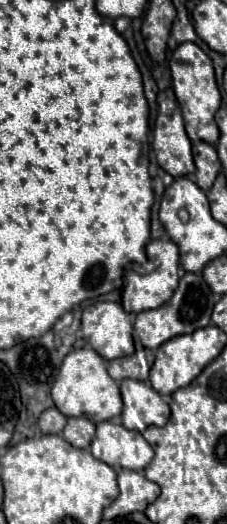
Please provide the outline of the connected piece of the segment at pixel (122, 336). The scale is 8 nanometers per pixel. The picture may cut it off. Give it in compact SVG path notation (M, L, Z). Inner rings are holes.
M97 301L83 309L83 339L105 359L133 355L133 324L136 314L123 311L119 303Z

